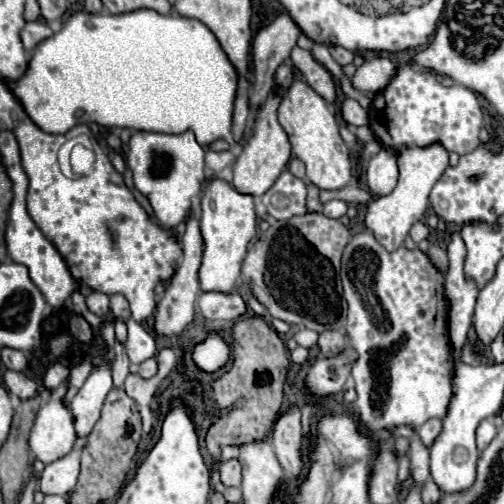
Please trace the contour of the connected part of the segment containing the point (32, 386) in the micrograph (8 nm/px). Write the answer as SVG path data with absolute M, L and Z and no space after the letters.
M6 371L4 373L4 383L20 399L30 399L30 397L38 395L38 383L32 381L32 379L28 379L24 373Z

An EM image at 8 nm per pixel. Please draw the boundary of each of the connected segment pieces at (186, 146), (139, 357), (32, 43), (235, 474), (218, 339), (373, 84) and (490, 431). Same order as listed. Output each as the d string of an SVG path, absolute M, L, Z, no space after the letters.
M136 131L130 137L128 147L130 151L126 155L126 163L132 169L136 189L148 197L154 217L164 227L176 227L188 213L192 197L200 193L206 179L204 149L196 143L192 131L184 131L180 135Z
M128 319L126 327L128 327L128 341L126 341L128 359L130 359L132 363L140 365L142 361L154 357L154 355L156 355L154 337L152 337L140 323L136 323L134 319Z
M46 21L26 23L26 27L24 27L24 31L22 31L22 43L24 43L24 47L26 47L28 53L34 51L34 47L36 47L40 41L44 41L44 39L48 39L48 37L54 35L54 31L52 31L50 27L46 27L46 25L48 25Z
M230 459L230 461L224 461L220 465L220 477L222 477L222 483L226 487L240 487L240 481L242 481L242 473L240 473L240 461L238 459Z
M210 331L202 343L192 349L194 365L204 373L214 373L222 369L230 359L230 345L218 331Z
M376 57L370 61L364 61L354 77L352 77L352 85L358 91L380 91L388 85L388 81L392 79L392 75L396 73L396 63L386 59L386 57Z
M484 419L484 421L478 425L478 429L476 429L476 445L478 445L478 449L482 451L494 437L496 437L496 427L494 427L494 423L490 423L488 419Z

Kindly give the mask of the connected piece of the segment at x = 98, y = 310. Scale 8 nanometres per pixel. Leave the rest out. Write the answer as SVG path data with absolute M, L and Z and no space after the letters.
M92 291L88 297L86 297L86 307L98 315L98 317L106 317L110 313L110 301L108 301L108 295L104 293L98 293L98 291Z

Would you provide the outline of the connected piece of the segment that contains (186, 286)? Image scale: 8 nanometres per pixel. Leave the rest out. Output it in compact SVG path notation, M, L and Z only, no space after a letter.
M192 217L186 225L186 233L182 235L182 261L180 267L176 267L176 273L164 293L164 297L160 299L158 307L156 307L156 315L154 315L154 333L162 335L162 337L172 337L172 335L180 335L184 331L184 327L194 319L194 305L196 299L200 295L200 283L198 283L198 269L200 269L200 255L204 251L204 243L202 243L202 235L200 235L200 223Z

